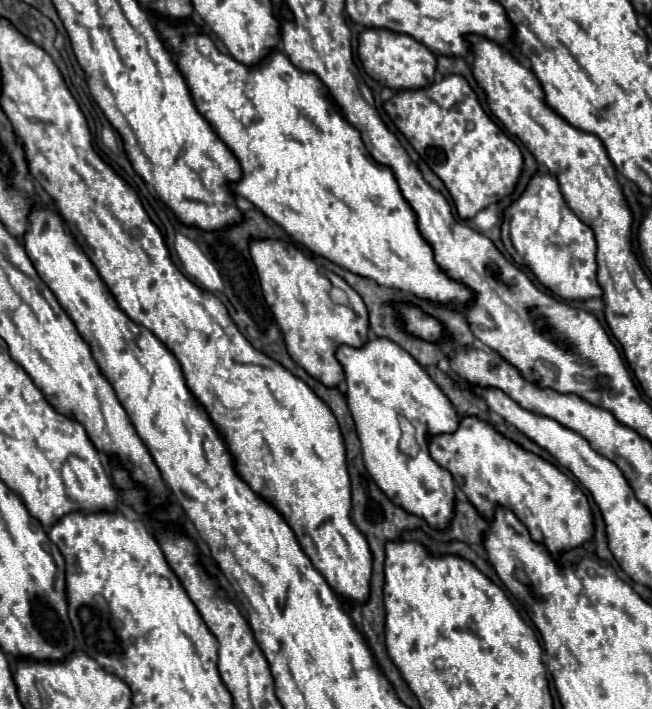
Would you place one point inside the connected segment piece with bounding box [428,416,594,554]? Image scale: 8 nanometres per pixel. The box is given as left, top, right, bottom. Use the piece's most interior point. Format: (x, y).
(490, 469)

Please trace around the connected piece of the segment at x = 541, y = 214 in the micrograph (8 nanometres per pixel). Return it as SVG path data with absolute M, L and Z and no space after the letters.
M536 172L526 190L502 212L502 242L508 254L514 258L518 266L528 266L540 284L544 284L548 290L552 290L556 296L564 300L590 300L590 298L600 298L602 288L596 278L596 238L594 232L588 224L584 224L566 204L558 180L552 174Z

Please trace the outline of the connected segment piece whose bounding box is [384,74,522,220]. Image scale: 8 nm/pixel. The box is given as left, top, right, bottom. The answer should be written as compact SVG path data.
M450 74L450 76L444 76L444 80L434 82L428 88L398 90L390 100L384 102L384 110L394 120L396 128L408 138L408 142L414 146L420 158L444 182L444 186L448 188L456 204L456 212L462 220L474 218L480 210L502 200L506 194L514 190L520 170L522 170L522 152L482 110L474 90L462 76Z

